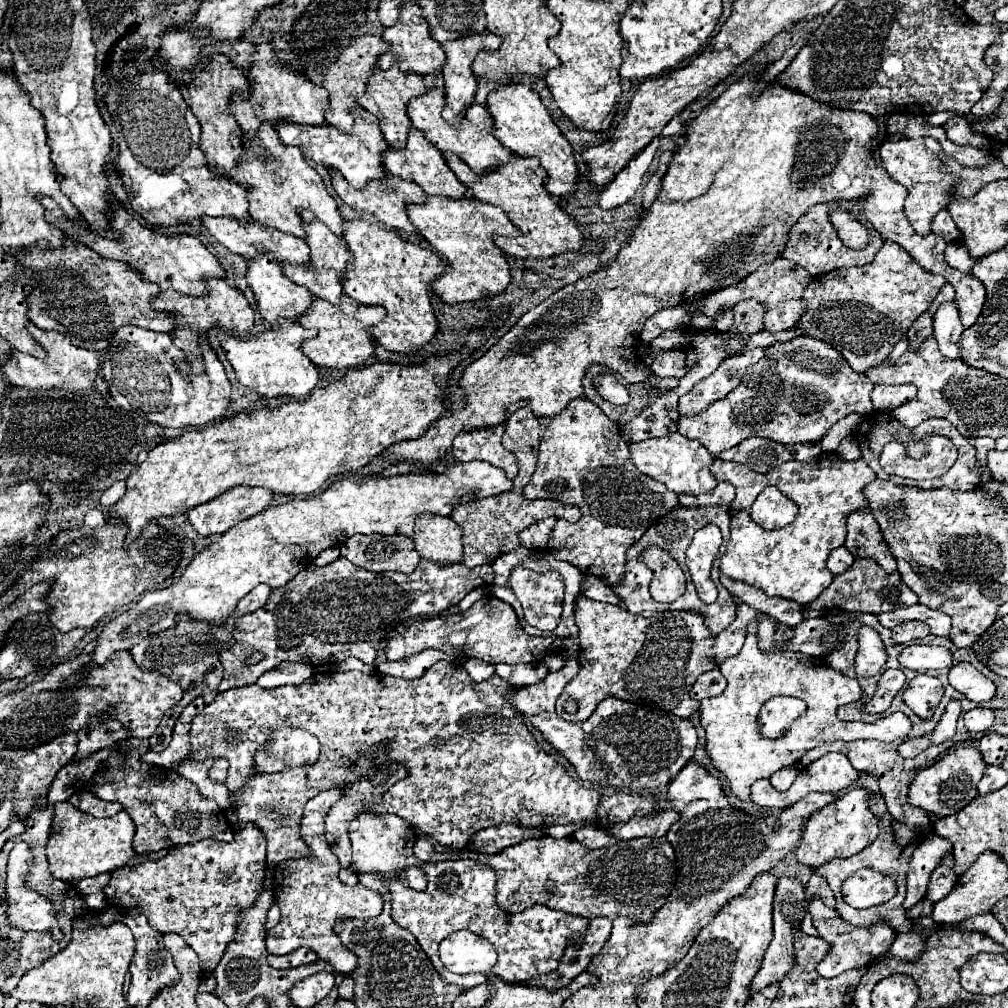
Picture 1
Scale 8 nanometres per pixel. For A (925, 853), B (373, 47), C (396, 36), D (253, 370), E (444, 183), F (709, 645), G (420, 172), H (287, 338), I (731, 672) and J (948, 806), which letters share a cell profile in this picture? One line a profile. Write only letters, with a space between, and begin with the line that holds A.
A
B
C
D H
E G
F
I
J

